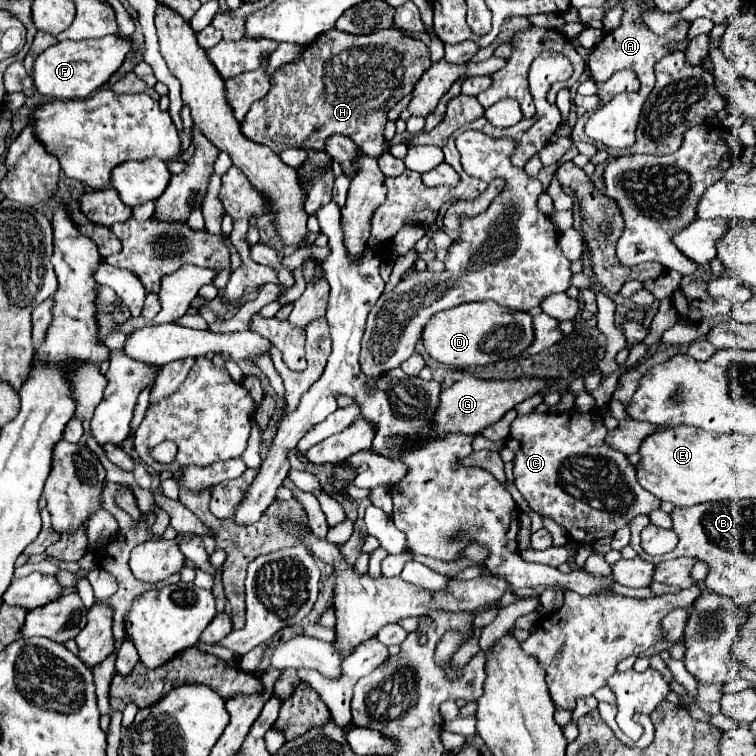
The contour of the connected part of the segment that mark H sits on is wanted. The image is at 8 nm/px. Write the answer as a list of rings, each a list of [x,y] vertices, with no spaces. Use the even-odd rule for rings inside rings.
[[[395,27],[381,29],[369,35],[351,35],[333,29],[309,43],[299,61],[281,65],[273,71],[269,93],[253,103],[253,107],[245,115],[245,123],[241,123],[241,133],[255,143],[267,145],[277,155],[289,147],[323,151],[325,141],[331,135],[345,135],[353,143],[357,143],[357,147],[365,155],[379,157],[387,147],[387,143],[383,141],[387,111],[399,101],[399,93],[409,93],[409,89],[415,87],[415,77],[421,77],[430,67],[427,45]]]

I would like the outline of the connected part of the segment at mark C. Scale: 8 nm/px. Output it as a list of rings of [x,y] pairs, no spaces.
[[[571,409],[565,413],[531,413],[525,417],[517,417],[511,423],[509,435],[505,439],[505,445],[515,451],[513,483],[519,493],[525,497],[535,513],[539,513],[541,517],[549,517],[557,525],[561,525],[577,545],[613,537],[615,531],[625,527],[631,517],[651,513],[661,505],[655,495],[651,495],[637,483],[635,467],[627,461],[627,457],[619,451],[609,451],[609,447],[605,447],[605,435],[607,429],[599,411],[581,413]]]

